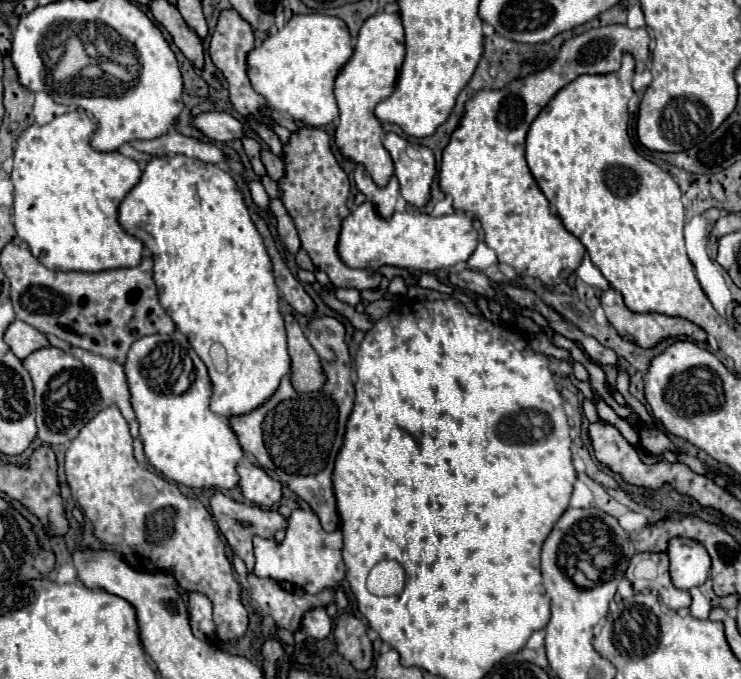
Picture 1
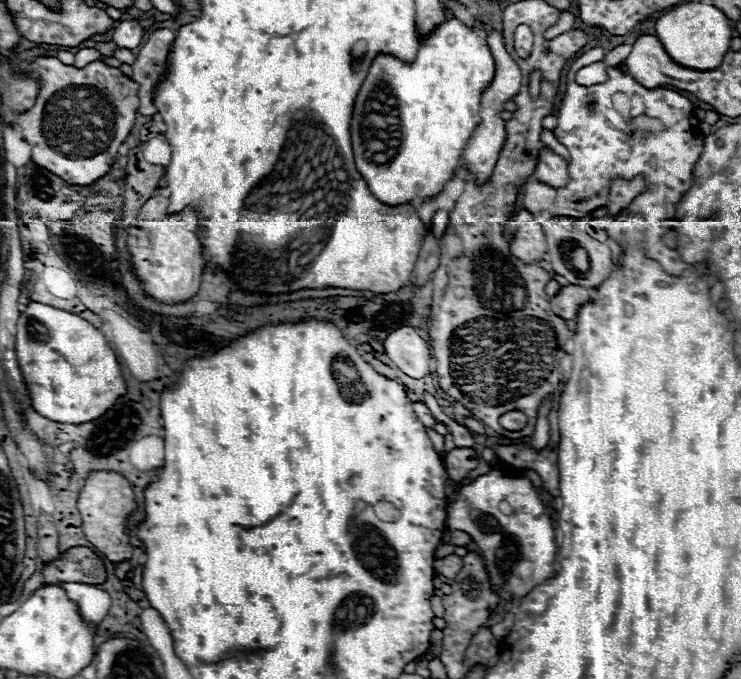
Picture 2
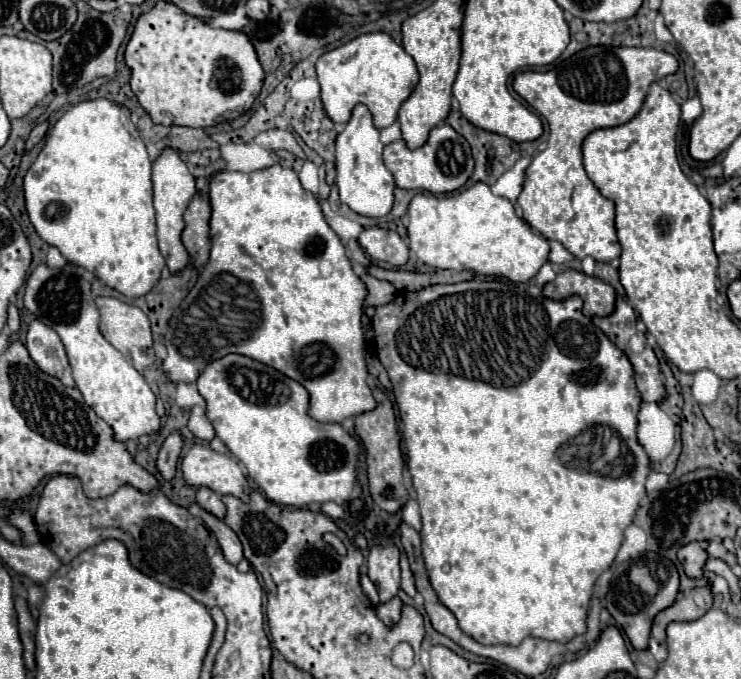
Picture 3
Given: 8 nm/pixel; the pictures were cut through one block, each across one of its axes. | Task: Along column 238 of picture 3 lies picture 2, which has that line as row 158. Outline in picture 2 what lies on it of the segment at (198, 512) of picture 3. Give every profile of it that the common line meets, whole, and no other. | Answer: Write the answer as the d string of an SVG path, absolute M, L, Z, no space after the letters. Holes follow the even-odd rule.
M544 152L540 156L540 162L536 166L536 172L532 176L536 182L548 184L552 188L564 188L568 184L568 168L564 160L554 152Z

